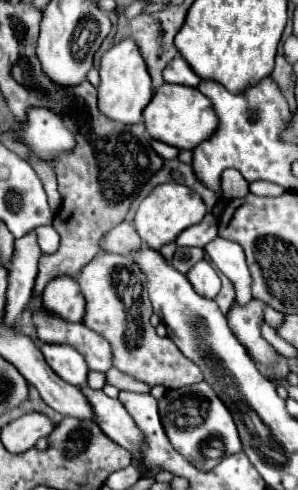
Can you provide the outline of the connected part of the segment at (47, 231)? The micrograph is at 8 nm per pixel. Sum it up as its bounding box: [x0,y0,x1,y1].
[37,226,59,252]

